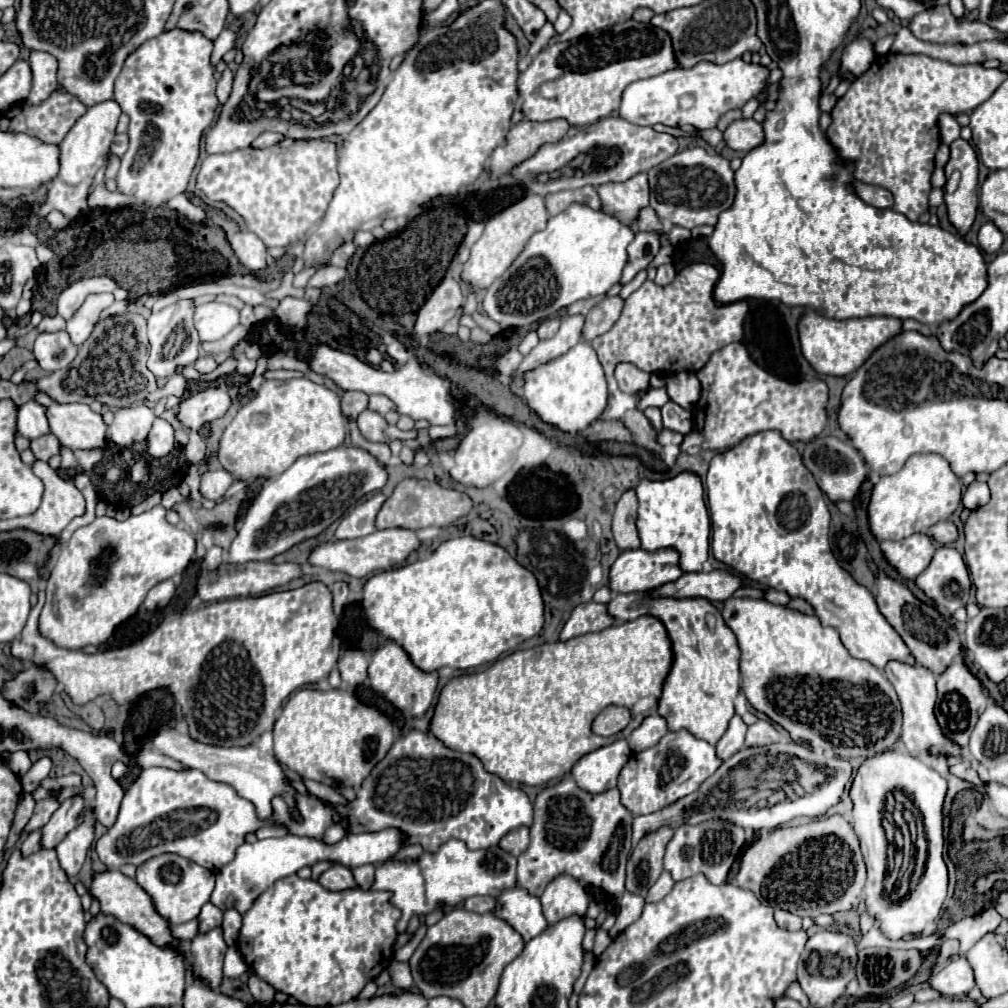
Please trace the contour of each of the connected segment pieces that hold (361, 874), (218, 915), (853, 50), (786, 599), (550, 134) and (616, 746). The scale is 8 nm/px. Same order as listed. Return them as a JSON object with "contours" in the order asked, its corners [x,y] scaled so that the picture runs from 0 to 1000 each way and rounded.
{"contours":[[[[364,857],[362,859],[349,862],[353,876],[357,879],[362,878],[362,880],[358,880],[360,883],[365,883],[368,880],[371,873],[371,865],[372,859],[369,857]]],[[[205,895],[197,907],[197,925],[205,925],[209,921],[219,919],[221,913],[221,905],[215,903],[215,899],[211,899],[209,895]]],[[[852,38],[852,40],[846,40],[844,44],[840,44],[836,48],[832,69],[830,69],[830,75],[834,75],[834,81],[828,87],[828,95],[834,97],[842,89],[844,79],[838,77],[840,73],[844,73],[846,77],[856,75],[862,69],[862,65],[866,63],[866,60],[868,60],[868,52],[866,52],[866,42],[862,38]]],[[[763,583],[761,589],[759,589],[759,595],[767,597],[767,599],[783,599],[785,597],[785,591],[781,587],[773,587],[769,583]]],[[[559,117],[545,121],[527,121],[527,119],[513,121],[503,133],[503,143],[495,145],[487,153],[485,161],[487,175],[493,177],[503,173],[511,163],[529,155],[537,143],[557,139],[563,133],[563,129],[564,121],[561,121]]],[[[610,734],[608,738],[596,740],[572,754],[566,768],[572,780],[578,784],[584,784],[588,788],[600,786],[612,780],[612,770],[624,754],[624,748],[626,744],[622,734]]]]}

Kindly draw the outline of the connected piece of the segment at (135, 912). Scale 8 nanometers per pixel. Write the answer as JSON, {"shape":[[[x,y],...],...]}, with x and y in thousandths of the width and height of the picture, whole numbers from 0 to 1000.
{"shape":[[[108,863],[108,865],[102,865],[102,867],[94,867],[88,885],[90,885],[94,891],[98,891],[98,897],[100,897],[102,907],[110,907],[110,909],[114,909],[116,913],[120,913],[122,917],[132,919],[134,923],[138,923],[140,927],[144,927],[152,937],[164,938],[164,940],[170,940],[170,942],[178,944],[178,946],[184,950],[186,964],[191,968],[191,972],[193,972],[193,974],[199,972],[199,970],[191,964],[191,958],[189,958],[189,954],[188,954],[188,950],[186,950],[186,944],[180,940],[180,933],[172,929],[168,915],[154,903],[150,889],[148,889],[132,871],[122,869],[118,863]]]}

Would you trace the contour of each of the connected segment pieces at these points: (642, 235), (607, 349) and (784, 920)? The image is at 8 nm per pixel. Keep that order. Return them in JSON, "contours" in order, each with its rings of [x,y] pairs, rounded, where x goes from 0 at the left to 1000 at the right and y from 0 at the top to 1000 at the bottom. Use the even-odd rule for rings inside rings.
{"contours":[[[[632,230],[630,238],[624,242],[624,262],[618,268],[616,282],[622,282],[634,268],[642,266],[656,246],[656,234],[658,230]]],[[[686,262],[678,266],[672,276],[664,284],[652,284],[650,280],[642,278],[632,290],[628,290],[620,298],[620,306],[612,321],[606,325],[606,329],[592,333],[586,343],[590,345],[594,359],[600,367],[600,373],[608,373],[612,359],[626,359],[638,369],[654,369],[658,373],[670,371],[676,367],[691,369],[701,357],[707,347],[713,347],[719,341],[731,339],[737,335],[737,315],[741,312],[741,300],[725,300],[725,302],[711,302],[707,288],[713,278],[713,270],[705,262]]],[[[775,901],[769,903],[769,915],[773,921],[779,921],[779,923],[795,923],[795,911]]]]}

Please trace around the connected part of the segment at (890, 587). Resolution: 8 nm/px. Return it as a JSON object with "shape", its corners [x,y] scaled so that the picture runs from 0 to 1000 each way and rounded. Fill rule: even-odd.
{"shape":[[[872,567],[870,575],[870,589],[868,589],[868,597],[872,601],[872,607],[878,611],[878,615],[888,623],[888,627],[896,633],[898,641],[904,645],[904,651],[908,653],[910,659],[926,665],[926,667],[934,667],[938,665],[938,661],[953,649],[953,643],[957,639],[955,633],[955,625],[951,625],[943,613],[943,609],[939,607],[932,607],[916,597],[912,597],[904,585],[900,581],[896,581],[894,577],[882,573],[878,567]]]}

